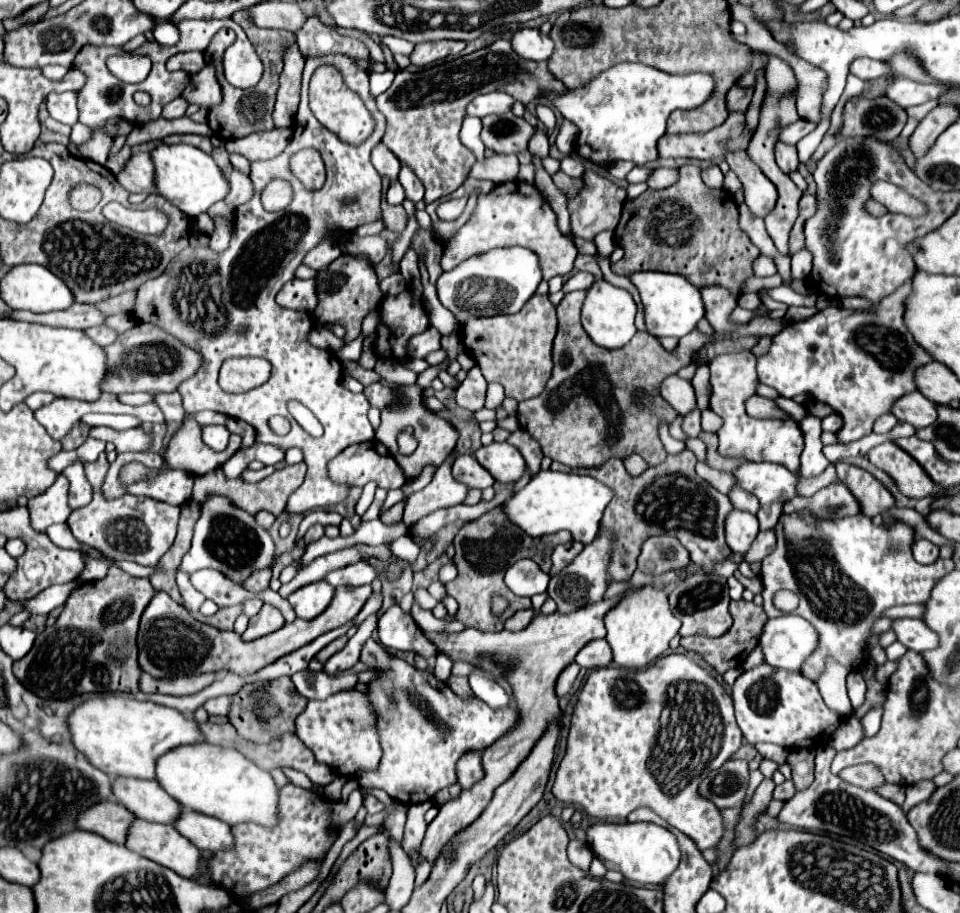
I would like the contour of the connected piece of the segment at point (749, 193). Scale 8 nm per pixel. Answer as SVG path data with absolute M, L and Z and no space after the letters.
M746 151L728 153L726 161L730 169L740 177L746 191L746 205L754 217L764 219L776 205L776 187L774 183L756 167L756 163L746 155Z

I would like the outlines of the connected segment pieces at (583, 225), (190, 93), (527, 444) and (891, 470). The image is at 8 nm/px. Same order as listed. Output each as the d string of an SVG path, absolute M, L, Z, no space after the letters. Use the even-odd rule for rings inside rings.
M586 171L582 175L582 179L584 179L582 193L578 197L574 197L574 199L568 199L568 211L570 211L570 219L572 219L572 231L574 231L576 237L594 239L600 231L614 229L618 225L622 203L626 199L626 190L593 171Z
M206 65L200 73L196 73L190 81L190 85L184 89L182 97L188 101L188 103L194 103L198 107L204 107L204 109L210 109L210 107L216 107L220 105L220 99L222 99L222 87L216 79L216 69L214 65Z
M510 435L508 441L518 447L518 451L522 453L522 457L526 461L528 471L538 473L540 471L540 461L542 461L540 443L536 443L536 439L532 439L532 435Z
M886 441L882 445L876 445L868 451L868 459L884 469L898 485L898 489L912 499L920 499L926 495L932 495L936 491L942 491L932 479L926 475L926 471L912 459L906 451L896 447L892 441Z

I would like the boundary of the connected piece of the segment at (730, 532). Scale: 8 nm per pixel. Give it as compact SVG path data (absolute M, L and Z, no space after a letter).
M732 509L728 513L726 543L734 553L744 555L744 551L748 551L748 547L752 547L758 533L760 533L760 527L758 527L756 515L752 515L748 511L738 511L738 509Z

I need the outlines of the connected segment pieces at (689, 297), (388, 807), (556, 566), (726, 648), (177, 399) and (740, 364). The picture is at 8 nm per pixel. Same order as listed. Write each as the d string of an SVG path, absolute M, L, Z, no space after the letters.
M640 271L632 275L632 283L640 291L640 299L646 311L646 327L654 337L684 337L692 333L700 319L704 317L704 303L698 287L692 287L682 275L660 273L660 271Z
M366 789L370 795L374 795L376 799L380 799L384 803L384 811L388 813L384 819L384 831L398 843L404 843L404 827L406 827L406 817L408 817L408 807L398 803L396 799L392 799L386 791L382 789Z
M570 541L564 545L556 545L552 551L552 571L550 575L558 575L568 563L572 563L572 559L584 549L582 543L578 541Z
M730 601L730 607L732 607L732 619L734 619L734 625L732 629L718 637L718 639L710 639L710 637L684 637L680 641L680 645L686 649L686 651L696 651L700 653L718 673L726 673L730 667L740 667L740 663L748 657L748 653L758 645L758 639L762 635L762 629L764 629L764 623L768 621L768 615L764 613L762 607L754 605L752 601Z
M178 391L160 393L160 395L154 397L154 401L162 409L162 413L166 415L166 421L176 421L176 423L182 423L184 421L186 411L182 407L182 395Z
M750 351L732 353L732 355L718 355L710 365L710 409L722 417L722 427L718 431L720 447L718 453L724 457L746 457L750 461L770 461L796 471L800 467L800 453L804 449L804 437L794 421L780 421L780 419L752 419L746 409L744 401L754 393L758 383L756 377L756 357Z

